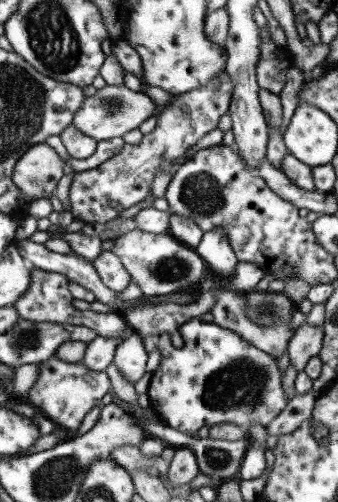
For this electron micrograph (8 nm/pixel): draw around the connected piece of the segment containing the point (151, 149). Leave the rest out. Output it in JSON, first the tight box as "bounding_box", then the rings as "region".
{"bounding_box":[68,69,231,225],"region":[[[223,69],[209,85],[174,95],[172,101],[157,115],[155,128],[143,134],[139,144],[134,146],[124,143],[113,157],[109,157],[97,167],[75,172],[68,189],[69,213],[74,217],[74,221],[92,225],[105,224],[123,210],[149,197],[155,173],[169,173],[175,159],[183,160],[183,153],[195,145],[205,133],[215,129],[219,117],[228,113],[231,89],[231,79]]]}

